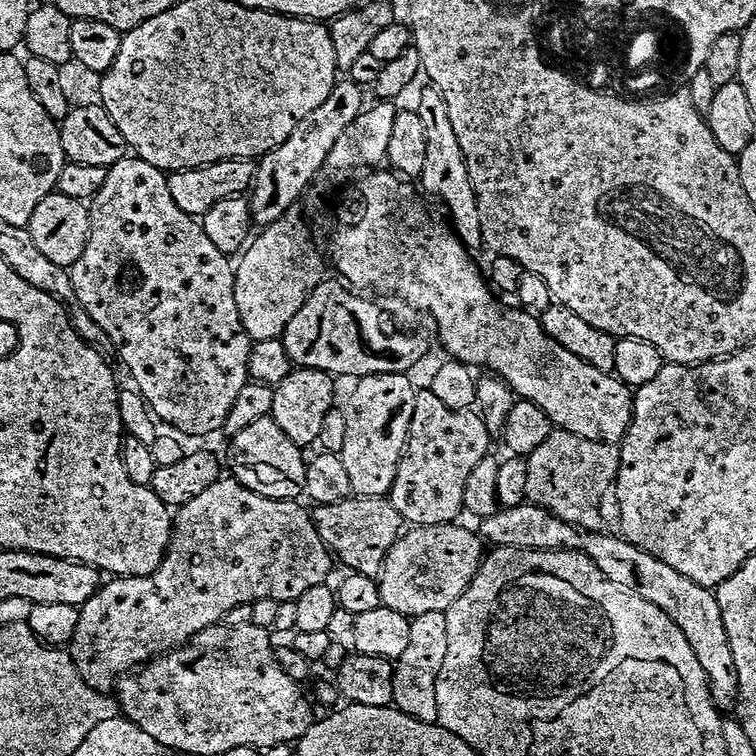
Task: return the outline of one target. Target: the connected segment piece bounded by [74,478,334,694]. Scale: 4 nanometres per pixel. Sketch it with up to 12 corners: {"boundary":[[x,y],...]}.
{"boundary":[[221,478],[150,575],[79,605],[111,693],[236,604],[296,601],[334,557],[307,507]]}

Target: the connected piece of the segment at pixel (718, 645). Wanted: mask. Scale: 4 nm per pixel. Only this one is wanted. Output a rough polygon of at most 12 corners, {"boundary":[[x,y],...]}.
{"boundary":[[541,504],[479,521],[505,550],[581,552],[686,634],[721,710],[740,698],[713,589]]}

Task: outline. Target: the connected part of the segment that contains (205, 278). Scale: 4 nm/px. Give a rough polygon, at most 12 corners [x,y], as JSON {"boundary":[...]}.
{"boundary":[[108,165],[70,269],[157,421],[219,433],[252,341],[168,178]]}

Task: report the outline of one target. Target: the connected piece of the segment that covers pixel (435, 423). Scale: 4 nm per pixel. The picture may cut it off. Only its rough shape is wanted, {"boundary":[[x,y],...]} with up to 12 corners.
{"boundary":[[427,386],[387,494],[412,526],[453,523],[489,455],[479,411]]}

